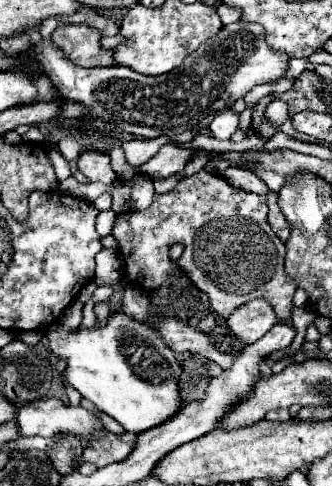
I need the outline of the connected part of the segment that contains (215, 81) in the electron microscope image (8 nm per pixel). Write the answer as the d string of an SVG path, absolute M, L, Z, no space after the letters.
M236 22L224 26L216 36L206 40L184 62L168 74L142 76L126 66L82 68L70 62L64 52L50 42L36 42L34 52L24 54L40 62L54 88L72 102L84 104L94 118L110 122L116 134L134 134L138 138L174 138L196 128L204 118L224 106L244 98L254 86L278 80L288 70L290 56L274 50L266 42L266 32L256 22Z

